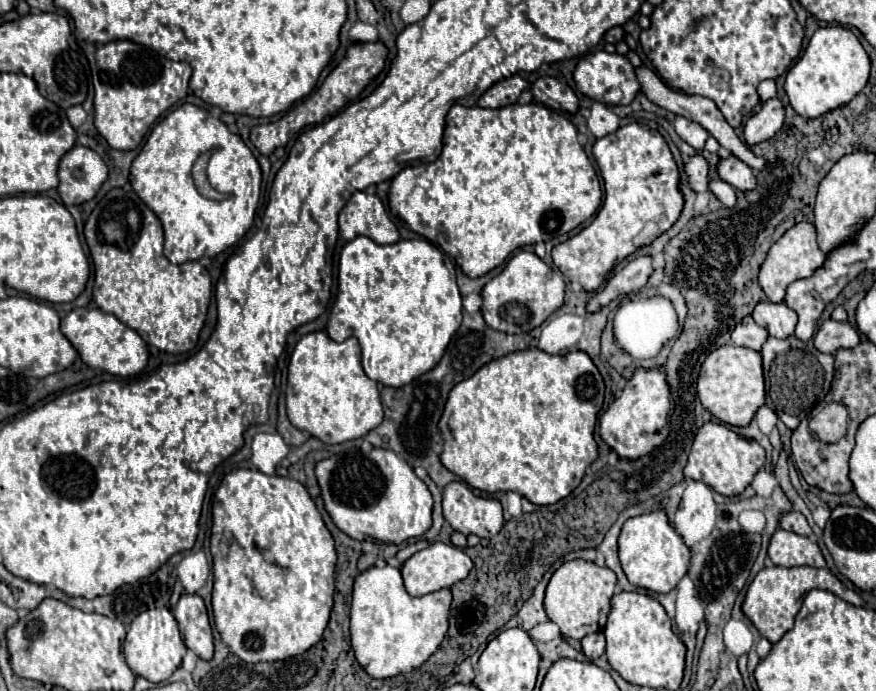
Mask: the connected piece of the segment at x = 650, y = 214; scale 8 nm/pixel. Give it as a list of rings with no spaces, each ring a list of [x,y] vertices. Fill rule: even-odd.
[[[627,124],[617,132],[599,138],[593,146],[593,156],[599,164],[605,182],[605,200],[591,224],[551,252],[555,266],[571,282],[579,282],[583,290],[595,292],[603,286],[607,272],[623,262],[635,250],[651,244],[667,232],[683,210],[683,194],[679,190],[679,168],[665,138],[643,124]],[[647,224],[645,240],[639,240]]]

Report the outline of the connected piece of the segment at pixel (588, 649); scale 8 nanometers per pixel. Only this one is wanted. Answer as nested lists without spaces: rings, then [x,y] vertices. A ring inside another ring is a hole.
[[[595,632],[595,634],[587,634],[583,640],[583,654],[589,658],[589,660],[595,660],[599,656],[605,654],[605,634],[603,632]]]

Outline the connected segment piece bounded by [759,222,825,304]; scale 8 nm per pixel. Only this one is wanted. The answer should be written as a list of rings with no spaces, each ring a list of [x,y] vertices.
[[[799,222],[799,226],[793,226],[791,230],[787,230],[787,234],[783,234],[783,238],[779,238],[779,242],[775,242],[771,246],[771,250],[759,270],[759,286],[771,302],[783,304],[787,286],[795,280],[811,278],[815,274],[815,270],[819,270],[823,266],[823,262],[825,262],[825,254],[817,246],[815,226],[809,222]]]

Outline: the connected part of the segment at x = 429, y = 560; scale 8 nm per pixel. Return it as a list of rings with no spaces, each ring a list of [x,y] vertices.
[[[437,542],[437,544],[431,544],[429,548],[425,548],[421,552],[415,552],[401,566],[401,574],[403,574],[405,588],[407,588],[407,592],[411,596],[425,596],[425,594],[437,592],[441,588],[451,588],[455,582],[467,578],[467,574],[471,572],[471,568],[473,568],[473,560],[461,548]]]

